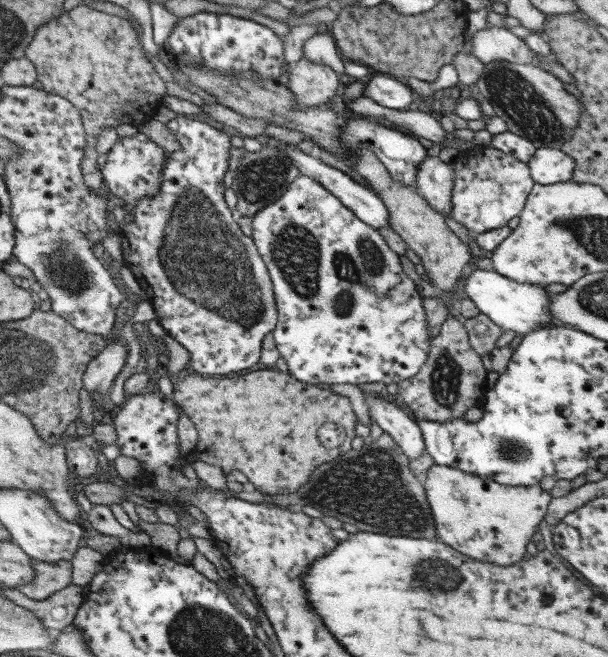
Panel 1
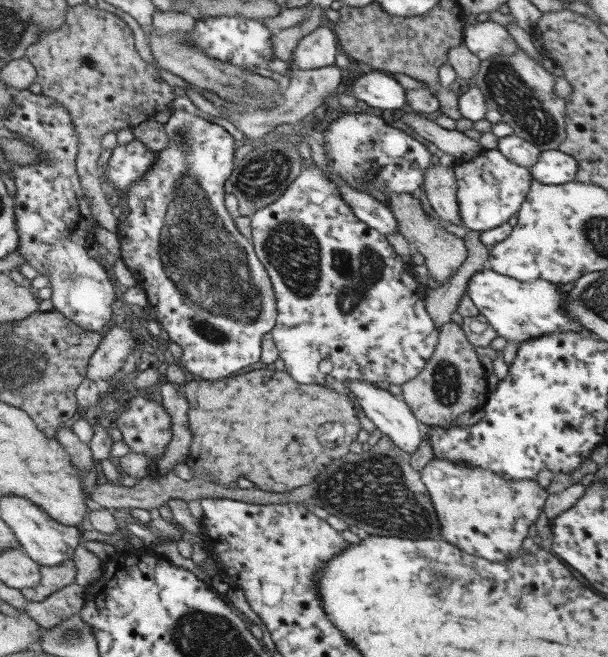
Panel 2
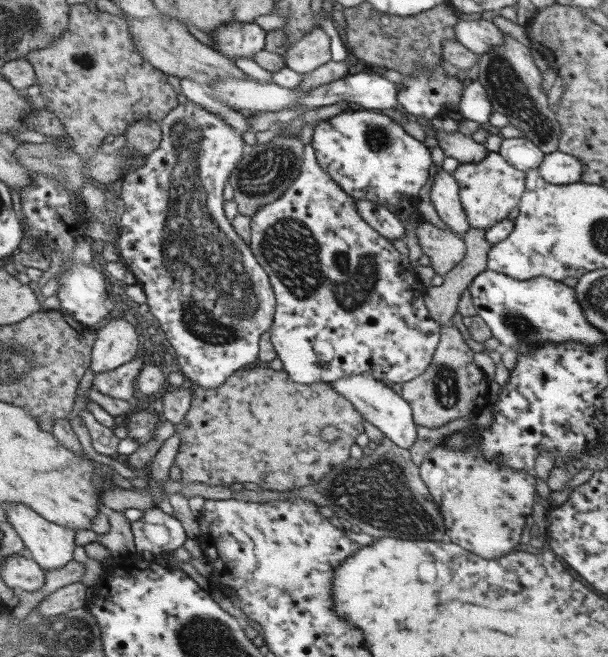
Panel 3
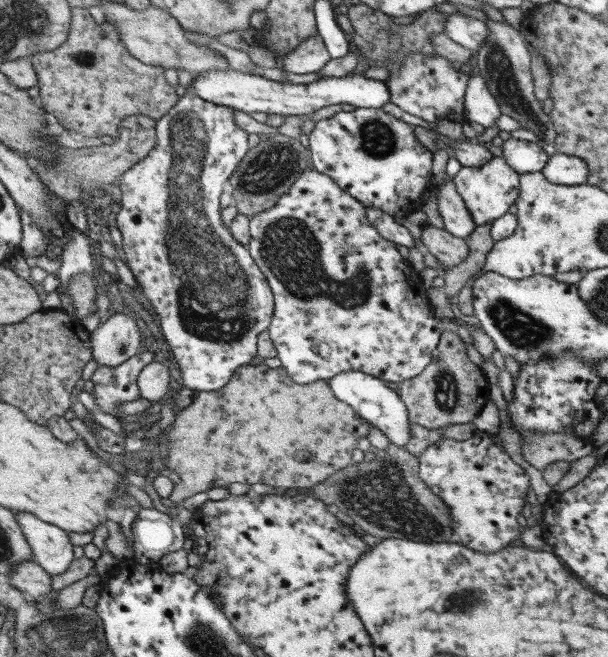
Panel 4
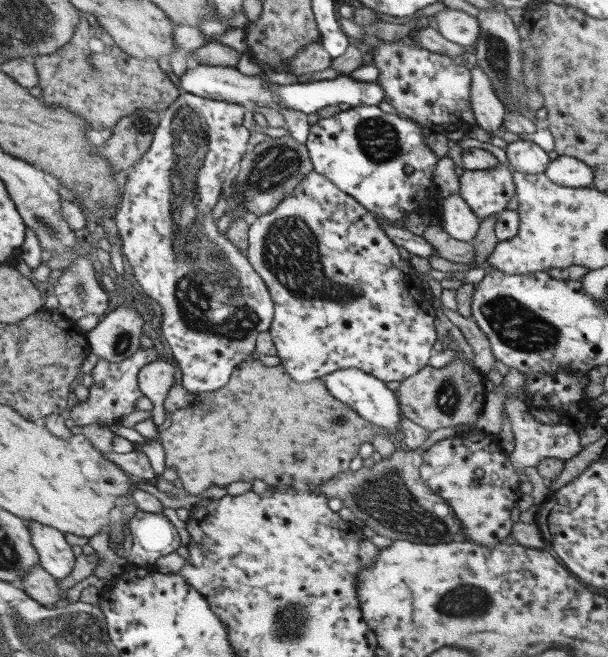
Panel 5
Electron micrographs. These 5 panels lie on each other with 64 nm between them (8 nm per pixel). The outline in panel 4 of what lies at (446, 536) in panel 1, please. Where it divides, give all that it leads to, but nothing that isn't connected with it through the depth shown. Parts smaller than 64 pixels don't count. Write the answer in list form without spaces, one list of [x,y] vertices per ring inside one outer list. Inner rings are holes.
[[[477,429],[474,436],[464,442],[443,438],[428,447],[419,458],[420,478],[448,506],[453,533],[461,538],[459,543],[476,552],[498,552],[518,543],[521,534],[518,515],[527,502],[528,488],[531,487],[527,472],[510,459],[496,438]]]

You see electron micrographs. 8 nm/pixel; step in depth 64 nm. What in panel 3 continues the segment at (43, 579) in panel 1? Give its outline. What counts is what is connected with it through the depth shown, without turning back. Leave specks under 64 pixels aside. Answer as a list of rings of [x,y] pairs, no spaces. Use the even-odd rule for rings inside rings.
[[[72,559],[62,568],[46,571],[46,584],[42,585],[40,590],[36,592],[14,590],[20,602],[12,608],[12,618],[18,620],[18,623],[24,621],[32,609],[35,608],[40,601],[43,601],[46,596],[51,595],[59,588],[80,582],[82,576],[84,576],[84,569],[85,567],[81,562]]]

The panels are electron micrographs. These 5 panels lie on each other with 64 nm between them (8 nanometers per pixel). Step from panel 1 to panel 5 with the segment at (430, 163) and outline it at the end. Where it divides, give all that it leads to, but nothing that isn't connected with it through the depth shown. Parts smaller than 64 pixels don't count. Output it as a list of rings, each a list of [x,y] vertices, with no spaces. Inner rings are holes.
[[[450,194],[441,202],[442,227],[450,235],[467,243],[472,242],[481,220],[472,212],[459,194]]]

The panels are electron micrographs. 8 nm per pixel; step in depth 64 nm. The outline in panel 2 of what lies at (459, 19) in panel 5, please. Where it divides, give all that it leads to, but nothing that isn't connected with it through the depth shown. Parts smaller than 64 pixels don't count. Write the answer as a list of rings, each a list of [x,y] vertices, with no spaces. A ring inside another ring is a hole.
[[[491,20],[475,24],[466,22],[463,26],[462,44],[481,61],[497,54],[515,54],[520,48],[506,27]]]

